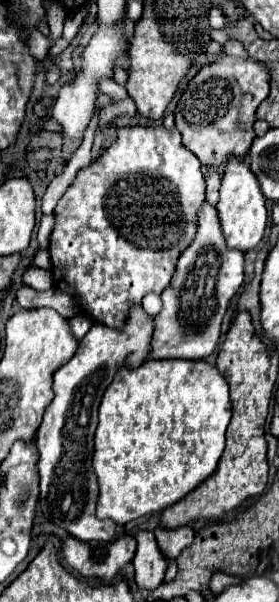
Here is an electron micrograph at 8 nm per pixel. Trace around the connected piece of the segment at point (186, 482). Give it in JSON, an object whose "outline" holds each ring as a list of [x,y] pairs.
{"outline":[[[145,361],[137,369],[121,369],[103,393],[99,425],[95,431],[93,469],[99,477],[97,517],[125,525],[147,513],[159,513],[175,505],[193,487],[203,483],[219,465],[225,449],[225,429],[231,419],[229,383],[207,361]]]}

